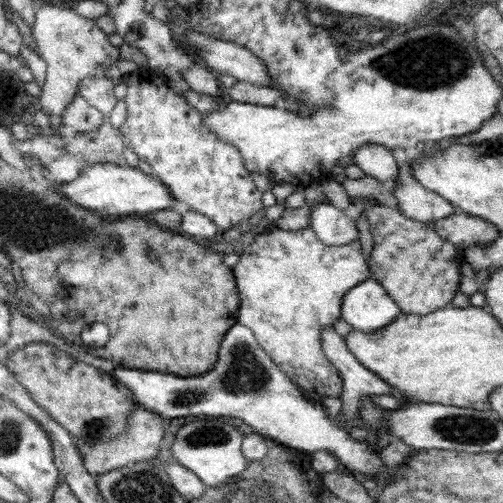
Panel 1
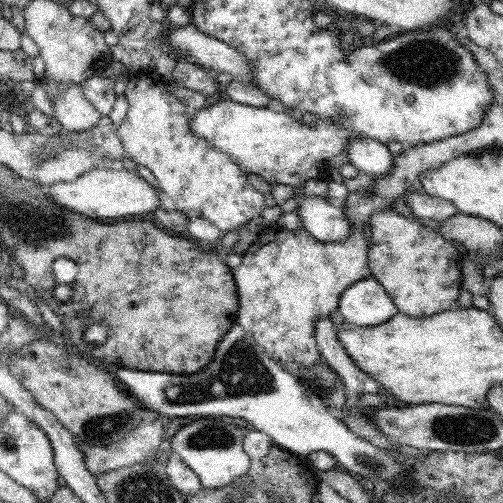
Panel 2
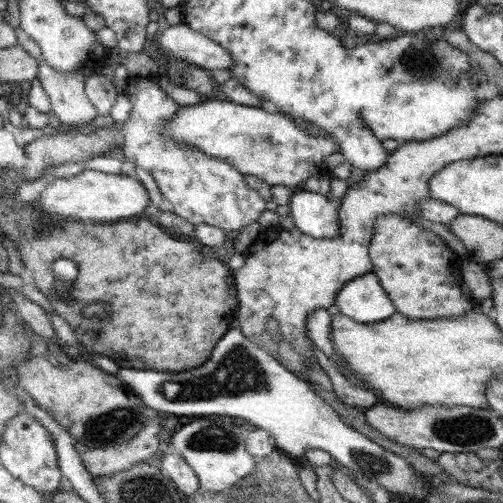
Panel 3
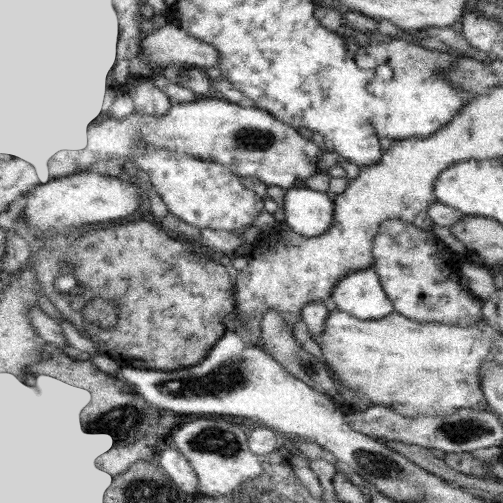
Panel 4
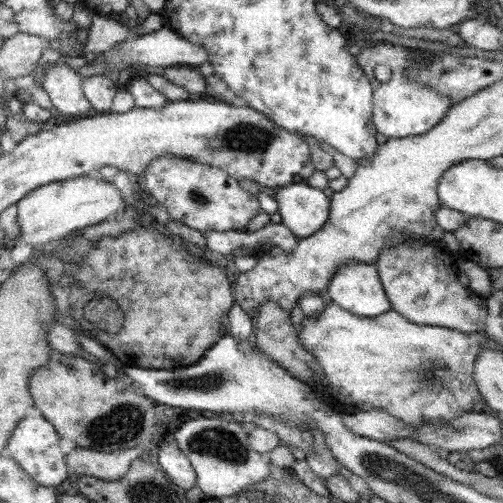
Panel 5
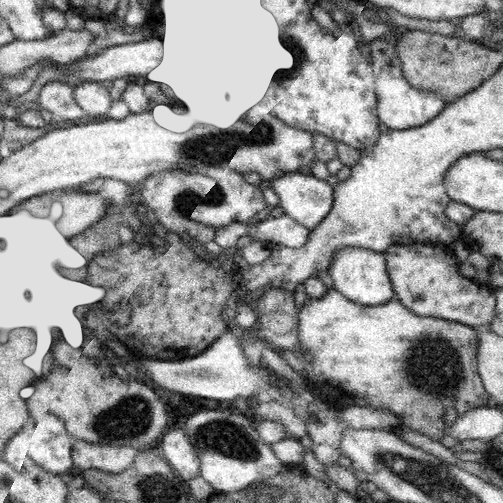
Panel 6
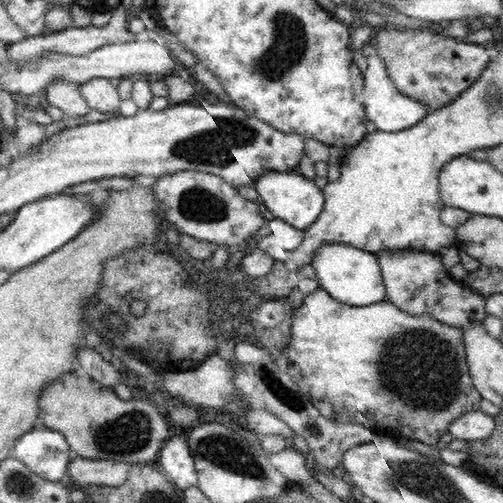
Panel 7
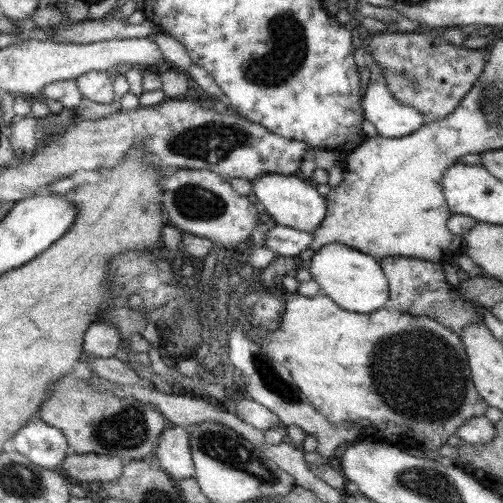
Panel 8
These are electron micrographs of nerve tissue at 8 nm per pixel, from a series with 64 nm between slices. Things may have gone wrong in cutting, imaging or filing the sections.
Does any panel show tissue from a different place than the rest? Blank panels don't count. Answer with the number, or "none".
none

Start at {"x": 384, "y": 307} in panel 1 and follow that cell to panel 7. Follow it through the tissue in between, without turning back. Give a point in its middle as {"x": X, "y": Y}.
{"x": 351, "y": 276}

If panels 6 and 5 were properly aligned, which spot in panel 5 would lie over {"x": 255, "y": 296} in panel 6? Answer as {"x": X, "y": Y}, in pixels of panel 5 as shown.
{"x": 250, "y": 304}

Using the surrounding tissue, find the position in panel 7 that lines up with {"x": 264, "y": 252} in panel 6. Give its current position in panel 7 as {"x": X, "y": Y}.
{"x": 262, "y": 266}

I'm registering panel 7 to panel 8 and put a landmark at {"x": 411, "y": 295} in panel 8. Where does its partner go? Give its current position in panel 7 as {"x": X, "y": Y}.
{"x": 408, "y": 289}

